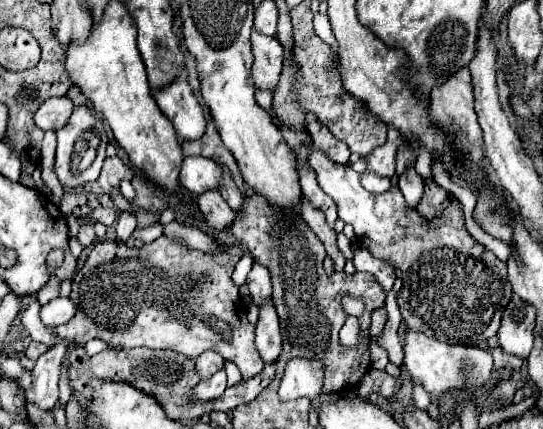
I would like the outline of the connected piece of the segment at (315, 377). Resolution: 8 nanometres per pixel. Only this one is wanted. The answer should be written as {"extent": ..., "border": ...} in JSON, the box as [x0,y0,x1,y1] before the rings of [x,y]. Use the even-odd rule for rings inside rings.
{"extent":[278,358,322,402],"border":[[[294,358],[288,362],[284,370],[284,378],[278,388],[278,396],[282,402],[296,400],[296,398],[310,398],[322,394],[322,362],[320,360],[306,360]]]}

